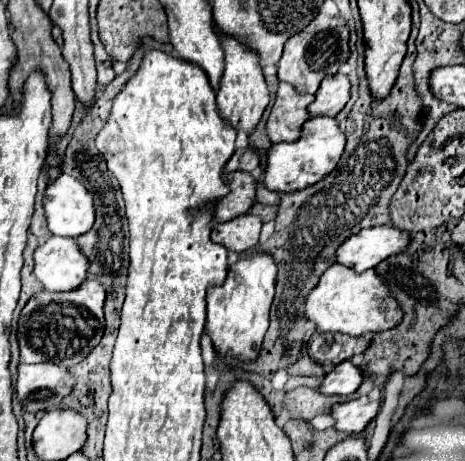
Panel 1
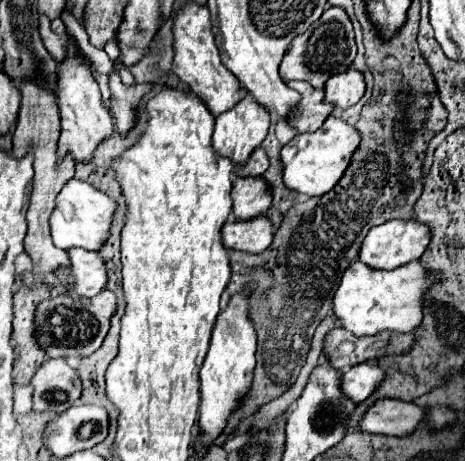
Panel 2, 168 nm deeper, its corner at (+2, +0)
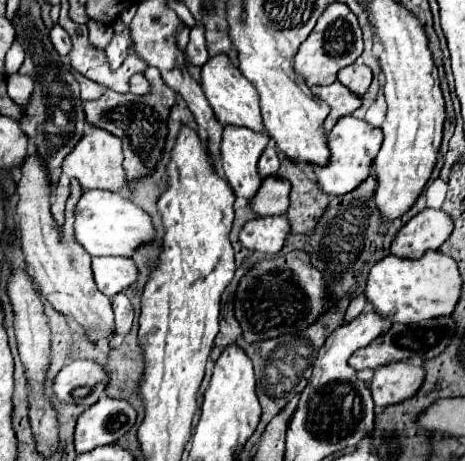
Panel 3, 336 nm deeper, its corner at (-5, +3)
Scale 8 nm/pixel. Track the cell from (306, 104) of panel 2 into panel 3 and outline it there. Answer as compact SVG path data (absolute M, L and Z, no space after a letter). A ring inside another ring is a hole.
M339 81L331 83L329 87L321 87L321 85L319 87L311 87L311 91L313 91L313 95L317 95L325 103L329 103L329 107L331 107L331 113L329 113L327 121L323 123L325 133L329 133L341 117L351 115L355 109L361 107L361 97L355 97L355 93L351 93Z

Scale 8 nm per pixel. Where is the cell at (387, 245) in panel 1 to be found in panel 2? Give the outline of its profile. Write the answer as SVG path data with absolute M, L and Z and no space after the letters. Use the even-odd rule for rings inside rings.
M390 220L390 222L384 222L368 232L368 236L364 238L364 244L360 248L358 260L372 268L392 270L392 268L404 266L412 260L418 260L422 256L422 252L426 250L428 242L430 242L428 226L414 222L414 220Z

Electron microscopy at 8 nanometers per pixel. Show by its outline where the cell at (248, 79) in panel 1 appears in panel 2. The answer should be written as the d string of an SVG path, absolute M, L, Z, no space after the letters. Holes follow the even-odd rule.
M244 90L244 98L230 110L222 112L220 116L216 116L216 128L212 134L212 146L222 154L228 156L232 162L244 164L250 156L250 152L262 144L262 140L268 134L268 126L270 126L270 114L264 112L264 108L260 108L260 104L256 104L256 100L252 100L252 94L248 90Z

